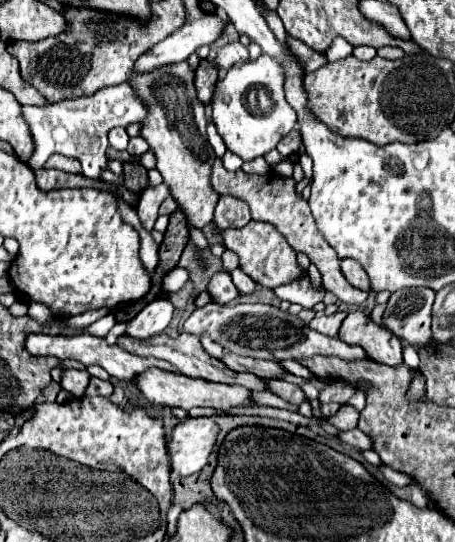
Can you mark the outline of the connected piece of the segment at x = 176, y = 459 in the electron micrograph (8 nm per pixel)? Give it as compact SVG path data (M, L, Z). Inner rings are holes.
M187 417L177 423L165 445L171 471L179 475L201 471L213 449L215 437L217 425L211 417Z

